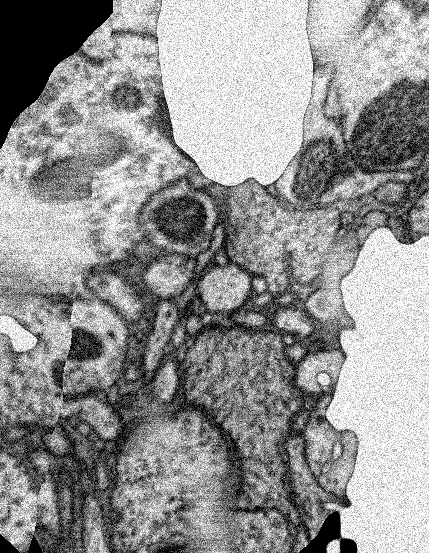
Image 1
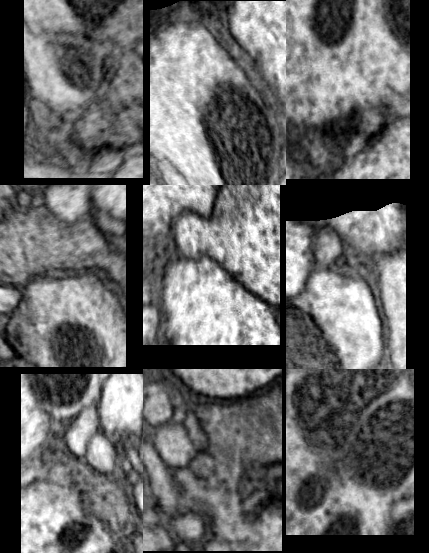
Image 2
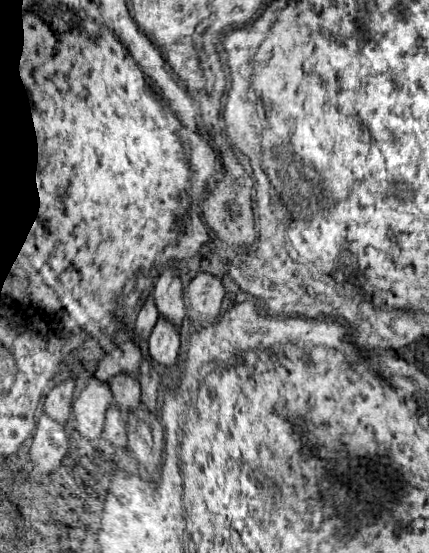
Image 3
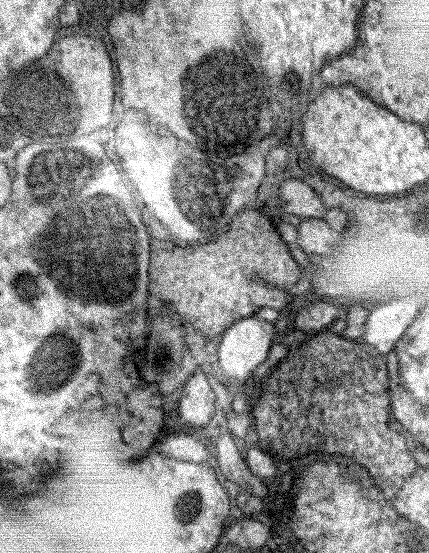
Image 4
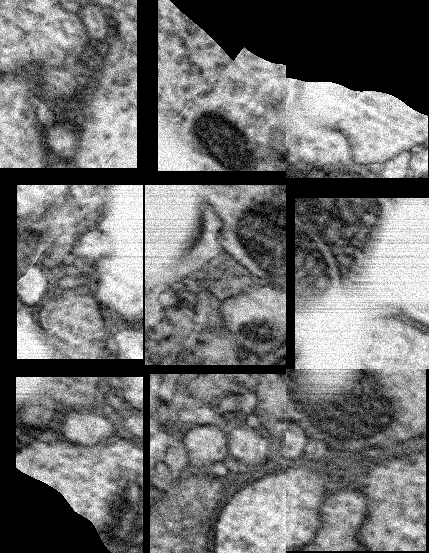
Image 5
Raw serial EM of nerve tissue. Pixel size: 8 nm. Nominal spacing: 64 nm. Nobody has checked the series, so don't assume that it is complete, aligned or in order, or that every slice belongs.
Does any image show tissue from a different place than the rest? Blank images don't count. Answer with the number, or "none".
3

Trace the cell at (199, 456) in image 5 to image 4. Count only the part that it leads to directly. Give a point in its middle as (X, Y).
(315, 238)

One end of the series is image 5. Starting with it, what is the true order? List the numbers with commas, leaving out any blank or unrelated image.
5, 2, 1, 4

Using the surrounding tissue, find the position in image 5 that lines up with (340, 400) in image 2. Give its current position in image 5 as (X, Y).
(351, 235)

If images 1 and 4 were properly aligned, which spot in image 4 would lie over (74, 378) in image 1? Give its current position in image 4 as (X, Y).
(207, 531)

